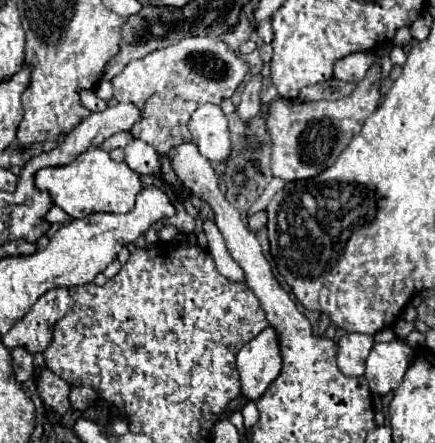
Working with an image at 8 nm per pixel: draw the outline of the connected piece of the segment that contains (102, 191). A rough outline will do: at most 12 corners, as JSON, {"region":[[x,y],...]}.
{"region":[[100,147],[36,171],[72,219],[128,213],[138,173]]}

